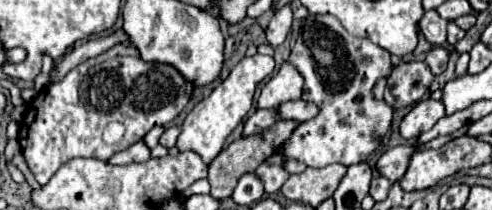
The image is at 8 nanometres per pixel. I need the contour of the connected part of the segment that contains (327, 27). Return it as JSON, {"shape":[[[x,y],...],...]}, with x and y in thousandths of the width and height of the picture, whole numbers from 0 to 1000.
{"shape":[[[624,76],[620,114],[608,152],[608,181],[591,238],[587,267],[591,305],[616,352],[620,371],[620,410],[616,410],[616,476],[624,486],[640,486],[648,505],[648,552],[636,571],[616,581],[596,648],[583,667],[583,686],[575,695],[571,733],[551,743],[547,762],[539,762],[526,800],[522,800],[522,838],[539,867],[539,914],[555,924],[563,914],[575,867],[583,857],[583,819],[575,800],[579,752],[604,752],[612,771],[620,771],[624,790],[636,800],[657,800],[669,781],[726,781],[738,771],[778,667],[778,648],[787,638],[787,619],[795,610],[795,562],[799,562],[799,505],[787,505],[783,476],[766,476],[758,457],[758,419],[774,371],[787,371],[787,352],[795,352],[799,305],[795,305],[795,257],[787,238],[778,238],[774,219],[758,210],[750,181],[726,181],[713,171],[693,105],[681,76]]]}

